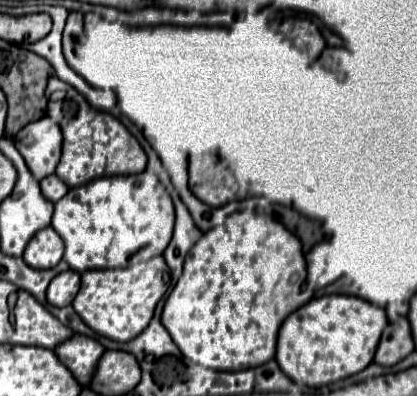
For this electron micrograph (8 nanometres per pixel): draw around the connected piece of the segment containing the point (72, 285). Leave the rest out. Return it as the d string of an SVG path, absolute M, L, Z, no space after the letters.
M70 269L50 281L48 291L46 291L46 299L54 307L66 307L72 303L78 289L80 289L80 275Z

